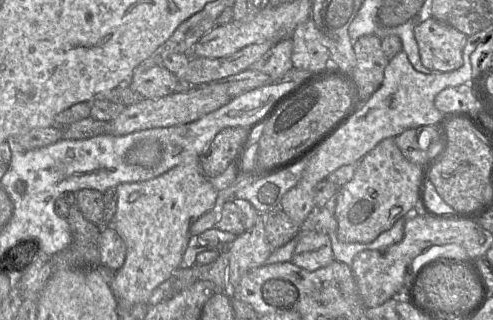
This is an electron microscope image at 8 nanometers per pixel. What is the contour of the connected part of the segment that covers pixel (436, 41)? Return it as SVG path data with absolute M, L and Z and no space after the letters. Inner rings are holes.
M434 17L417 25L414 34L421 61L432 72L450 72L463 65L466 34Z

